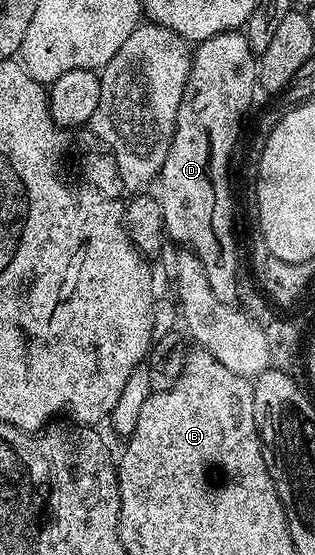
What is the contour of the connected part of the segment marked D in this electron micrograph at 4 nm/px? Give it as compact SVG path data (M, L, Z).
M240 30L224 31L196 44L171 149L159 176L165 234L174 244L194 251L199 261L203 261L207 281L211 281L211 289L221 303L235 303L233 246L230 246L226 194L226 188L231 184L229 158L241 135L241 122L253 103L253 90L256 92L259 87L258 62L258 56L254 55Z

